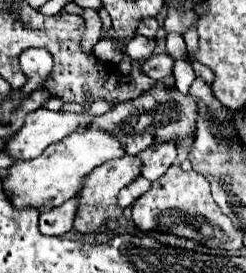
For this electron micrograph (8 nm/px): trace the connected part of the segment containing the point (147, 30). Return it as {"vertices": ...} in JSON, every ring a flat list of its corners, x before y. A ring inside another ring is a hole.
{"vertices":[[145,19,145,21,139,23,137,33,139,33,139,35,145,35,145,37,157,37,157,31,159,31,159,29,161,29,161,27,159,27,157,19]]}

